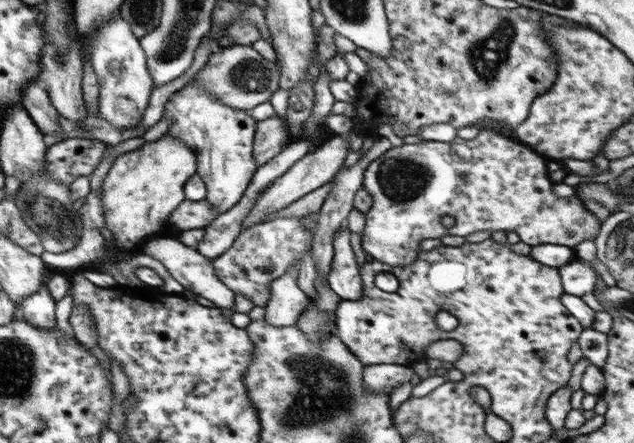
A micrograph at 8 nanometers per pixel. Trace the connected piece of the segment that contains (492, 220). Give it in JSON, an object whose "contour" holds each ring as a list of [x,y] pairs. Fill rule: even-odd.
{"contour":[[[486,127],[481,129],[478,137],[472,140],[456,139],[456,141],[450,141],[450,143],[440,143],[440,141],[422,141],[421,143],[410,143],[410,145],[404,144],[402,147],[392,147],[390,150],[386,150],[380,157],[377,157],[372,163],[367,165],[365,171],[365,177],[363,178],[363,187],[370,193],[373,199],[370,211],[365,213],[365,226],[363,234],[361,235],[361,246],[366,254],[371,255],[372,259],[387,263],[391,266],[407,266],[410,265],[422,251],[421,241],[425,239],[439,239],[444,235],[470,235],[475,231],[505,231],[514,232],[518,234],[518,237],[528,245],[542,245],[542,244],[556,244],[561,246],[568,246],[574,249],[576,245],[586,241],[587,239],[595,239],[599,234],[599,228],[601,222],[598,221],[596,216],[592,214],[583,204],[583,201],[576,195],[570,197],[558,197],[554,192],[555,183],[550,177],[550,171],[547,168],[547,158],[542,154],[532,150],[526,145],[521,144],[516,140],[509,132],[499,130],[497,127]],[[444,215],[451,215],[455,219],[454,226],[448,228],[445,227],[440,221],[440,217]]]}

